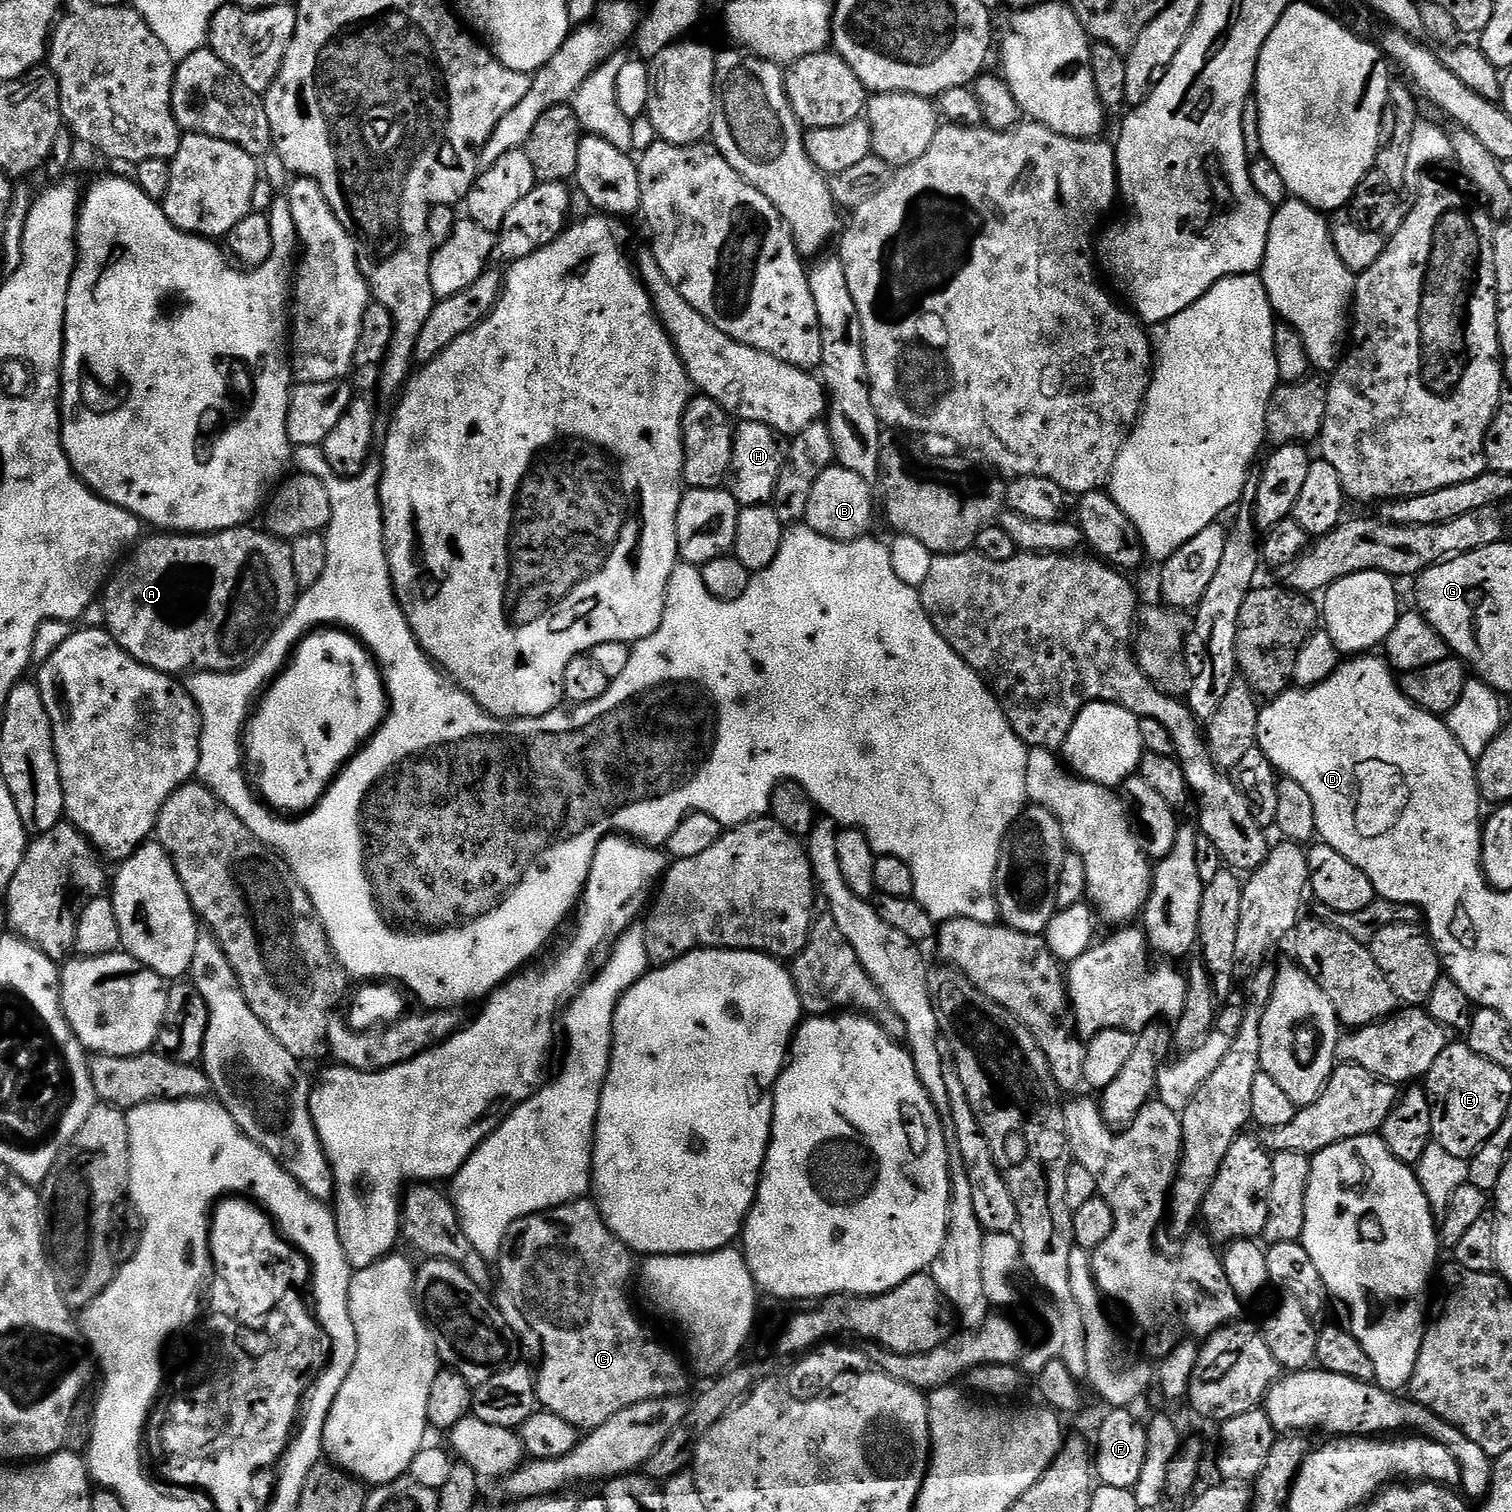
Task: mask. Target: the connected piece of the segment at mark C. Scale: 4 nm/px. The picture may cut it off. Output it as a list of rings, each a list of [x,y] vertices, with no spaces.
[[[577,1198],[572,1200],[569,1204],[563,1204],[562,1206],[558,1206],[557,1208],[548,1208],[544,1212],[535,1212],[532,1216],[527,1216],[526,1218],[522,1218],[518,1222],[514,1222],[514,1226],[510,1226],[510,1230],[506,1234],[506,1238],[504,1239],[504,1245],[502,1246],[502,1250],[500,1251],[500,1259],[498,1261],[498,1267],[500,1267],[500,1272],[498,1268],[498,1276],[500,1276],[504,1281],[502,1281],[503,1287],[508,1288],[511,1294],[514,1294],[514,1298],[517,1299],[518,1306],[522,1308],[524,1314],[526,1314],[526,1322],[530,1322],[530,1325],[534,1326],[535,1333],[541,1339],[542,1350],[544,1351],[544,1355],[542,1359],[539,1361],[538,1371],[535,1373],[536,1378],[536,1399],[538,1401],[539,1407],[543,1409],[545,1412],[553,1412],[554,1414],[558,1414],[558,1418],[566,1418],[566,1422],[570,1422],[574,1427],[578,1430],[591,1430],[597,1428],[598,1426],[602,1426],[602,1422],[610,1422],[610,1418],[614,1418],[614,1414],[618,1414],[618,1410],[626,1410],[626,1406],[634,1406],[638,1402],[646,1402],[647,1400],[653,1400],[654,1398],[662,1398],[663,1396],[678,1396],[684,1393],[687,1393],[688,1388],[688,1376],[689,1373],[686,1371],[685,1365],[682,1363],[680,1365],[680,1360],[676,1356],[672,1356],[672,1352],[667,1348],[664,1344],[659,1344],[658,1341],[655,1340],[654,1337],[651,1336],[650,1333],[647,1332],[646,1329],[640,1325],[640,1320],[636,1317],[636,1312],[632,1309],[632,1276],[634,1280],[634,1268],[632,1272],[632,1259],[634,1259],[634,1253],[631,1248],[628,1247],[627,1244],[622,1243],[620,1239],[616,1235],[613,1234],[612,1231],[606,1226],[606,1222],[602,1218],[602,1214],[600,1213],[600,1209],[596,1207],[595,1203],[591,1199],[588,1198]]]

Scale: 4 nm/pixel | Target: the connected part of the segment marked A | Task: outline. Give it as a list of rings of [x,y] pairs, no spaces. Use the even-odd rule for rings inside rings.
[[[241,526],[227,528],[221,532],[198,532],[195,534],[152,534],[156,536],[150,537],[149,540],[141,539],[135,545],[131,555],[119,565],[115,575],[107,581],[102,592],[102,601],[104,600],[104,621],[102,624],[112,635],[112,641],[122,650],[126,650],[126,654],[133,656],[138,662],[159,672],[167,672],[173,678],[179,677],[181,675],[179,672],[188,672],[187,674],[239,672],[240,669],[248,667],[248,663],[259,654],[260,649],[266,646],[268,639],[278,630],[280,623],[292,613],[292,607],[295,606],[298,599],[298,585],[294,578],[294,561],[290,558],[289,545],[267,530],[259,528],[259,532],[258,529],[252,527]]]

